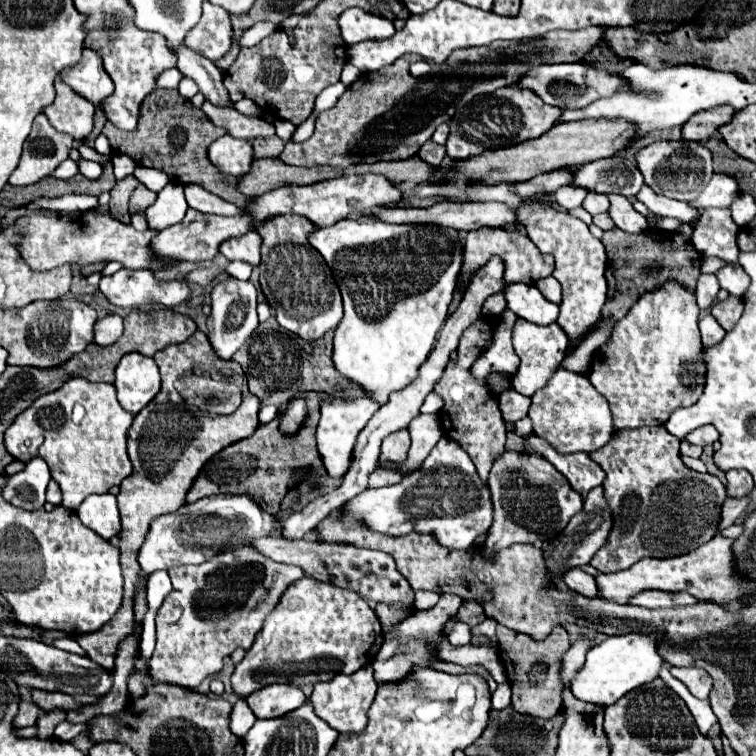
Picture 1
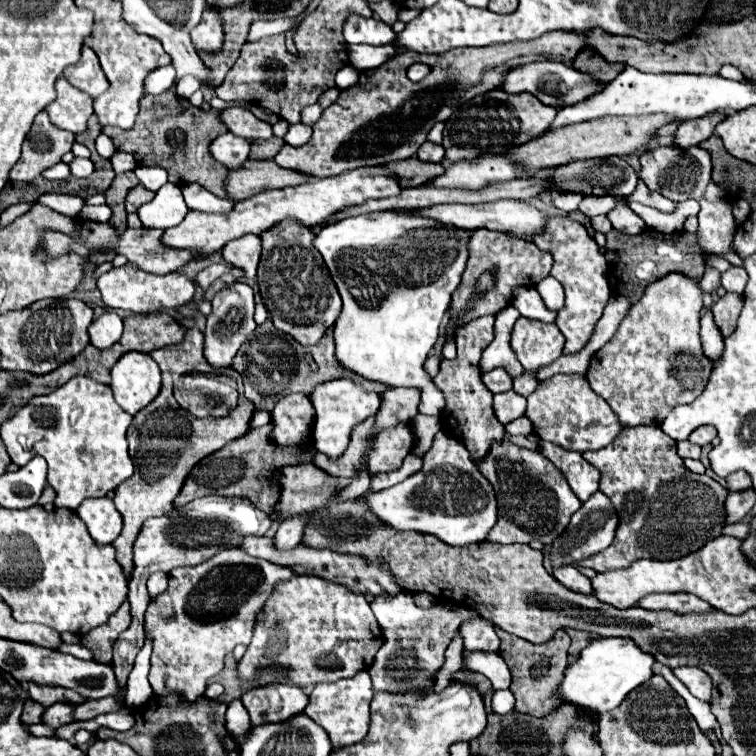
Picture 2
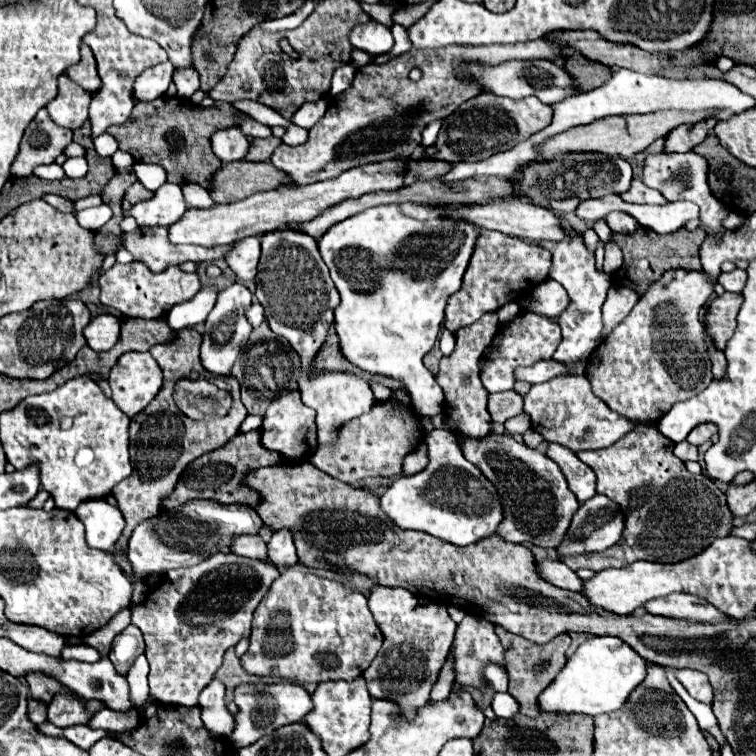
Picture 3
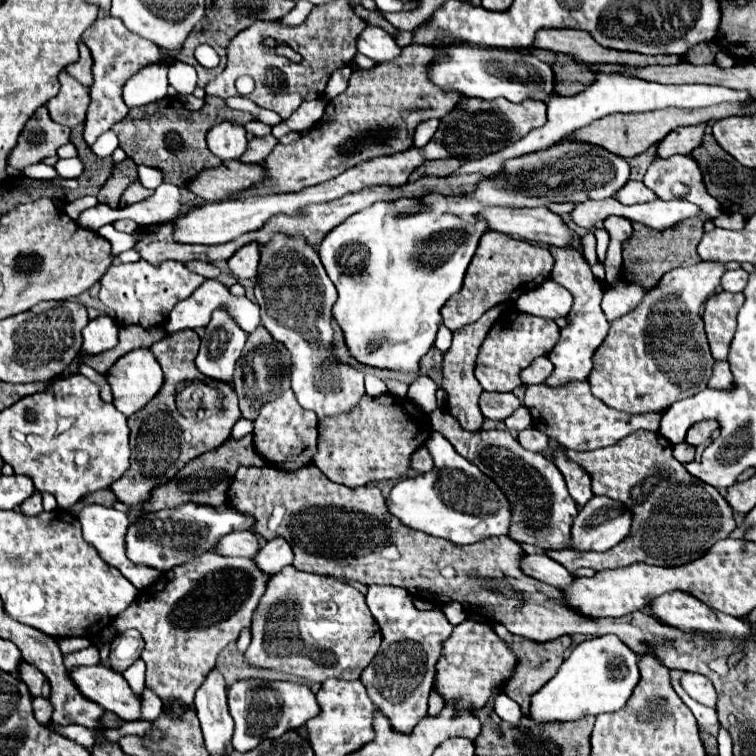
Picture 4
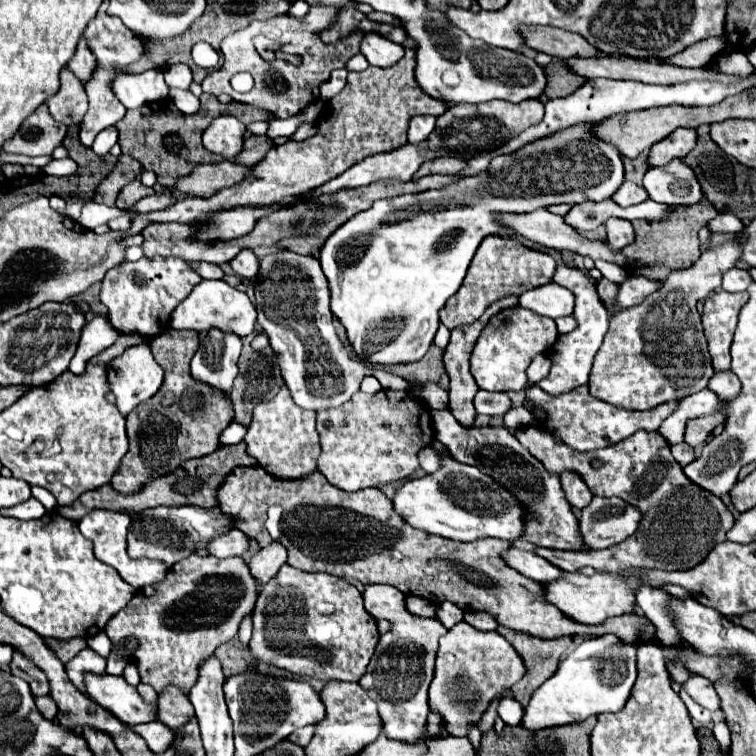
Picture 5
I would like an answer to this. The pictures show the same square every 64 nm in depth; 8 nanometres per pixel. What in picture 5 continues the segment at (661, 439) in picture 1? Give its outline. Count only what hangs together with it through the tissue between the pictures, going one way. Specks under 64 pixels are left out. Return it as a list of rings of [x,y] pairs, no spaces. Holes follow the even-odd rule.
[[[530,426],[516,430],[516,438],[520,440],[520,444],[534,458],[538,458],[544,464],[544,468],[548,472],[552,472],[552,474],[562,474],[564,470],[576,472],[594,496],[618,496],[618,498],[634,504],[642,512],[642,522],[640,522],[638,532],[632,538],[628,538],[620,544],[614,544],[612,548],[588,550],[588,552],[570,552],[570,550],[562,552],[562,550],[536,548],[538,556],[548,558],[550,564],[554,564],[556,568],[560,568],[564,572],[576,572],[582,566],[592,566],[594,570],[610,572],[610,574],[630,574],[630,570],[636,570],[636,568],[642,570],[642,574],[648,572],[648,570],[654,570],[654,568],[660,568],[660,570],[688,570],[688,568],[694,568],[696,564],[700,564],[716,544],[724,542],[726,532],[734,526],[734,516],[728,510],[728,506],[720,498],[716,498],[714,494],[710,494],[710,492],[702,490],[700,486],[692,484],[684,476],[680,464],[676,464],[672,452],[670,452],[670,444],[660,436],[660,432],[640,430],[640,432],[632,434],[630,438],[626,438],[618,444],[612,444],[608,448],[596,450],[596,452],[576,452],[574,448],[568,448],[564,442],[556,442],[550,436],[550,432],[540,430],[540,428],[530,428]],[[594,458],[604,460],[604,466],[602,468],[592,468],[590,462]]]

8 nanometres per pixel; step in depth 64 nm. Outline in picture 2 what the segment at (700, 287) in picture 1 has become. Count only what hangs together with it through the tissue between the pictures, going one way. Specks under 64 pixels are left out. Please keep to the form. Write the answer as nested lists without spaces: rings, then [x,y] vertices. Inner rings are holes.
[[[706,266],[704,276],[702,276],[702,280],[700,280],[700,286],[704,288],[704,306],[706,306],[706,308],[712,306],[712,294],[710,294],[710,292],[714,292],[718,286],[721,286],[720,274],[716,268]]]

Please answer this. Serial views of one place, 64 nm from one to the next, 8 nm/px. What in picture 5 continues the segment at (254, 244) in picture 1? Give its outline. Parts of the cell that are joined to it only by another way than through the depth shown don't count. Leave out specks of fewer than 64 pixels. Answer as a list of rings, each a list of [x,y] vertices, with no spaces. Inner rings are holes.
[[[242,250],[232,262],[230,262],[232,270],[244,278],[244,280],[252,280],[256,278],[258,274],[258,268],[260,268],[260,260],[256,258],[256,254],[252,250]]]

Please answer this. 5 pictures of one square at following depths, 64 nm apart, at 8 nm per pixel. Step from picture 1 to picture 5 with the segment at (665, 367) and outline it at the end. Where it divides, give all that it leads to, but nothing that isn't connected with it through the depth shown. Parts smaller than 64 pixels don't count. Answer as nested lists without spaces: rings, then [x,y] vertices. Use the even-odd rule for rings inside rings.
[[[738,232],[732,240],[706,250],[694,266],[678,272],[674,270],[664,280],[660,292],[650,294],[642,304],[626,308],[610,318],[608,332],[596,352],[588,380],[594,398],[626,410],[650,410],[708,386],[714,368],[696,302],[720,288],[724,272],[734,268],[740,260],[744,240],[744,232]]]

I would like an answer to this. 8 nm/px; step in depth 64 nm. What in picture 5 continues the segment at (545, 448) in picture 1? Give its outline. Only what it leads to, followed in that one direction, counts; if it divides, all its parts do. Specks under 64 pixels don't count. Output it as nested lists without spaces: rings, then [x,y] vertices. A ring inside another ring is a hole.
[[[564,472],[560,476],[560,484],[562,484],[562,490],[566,494],[566,500],[570,502],[572,508],[582,510],[582,508],[586,508],[590,504],[592,492],[588,490],[588,486],[584,486],[584,482],[582,482],[582,478],[578,474]]]

